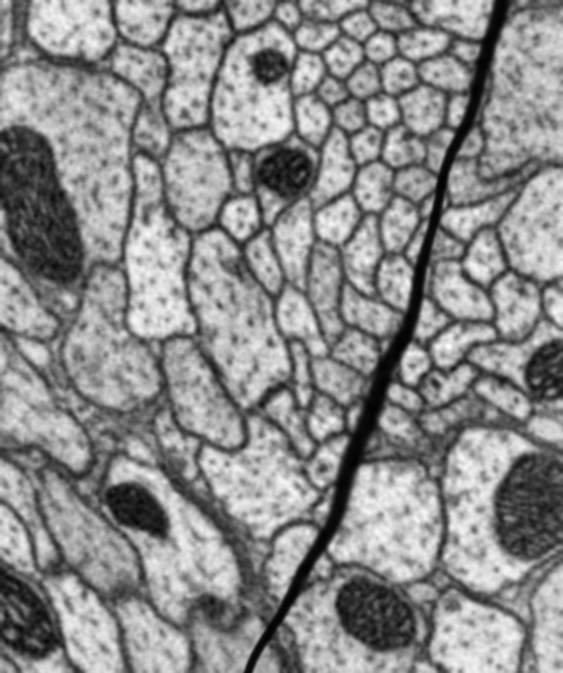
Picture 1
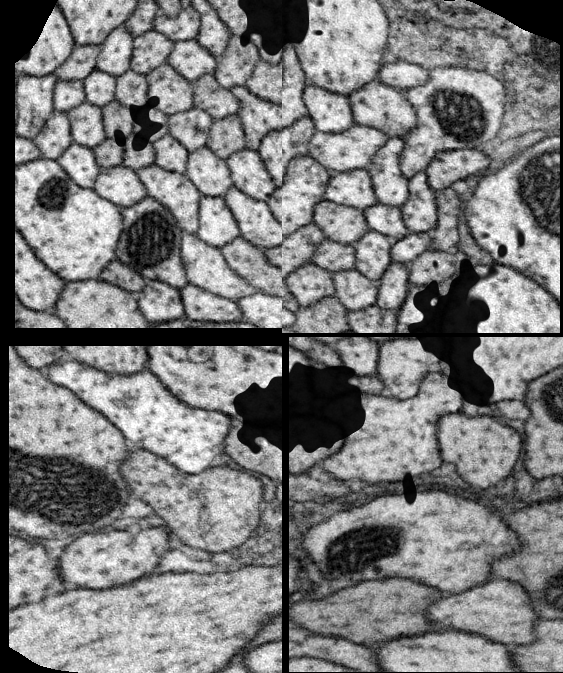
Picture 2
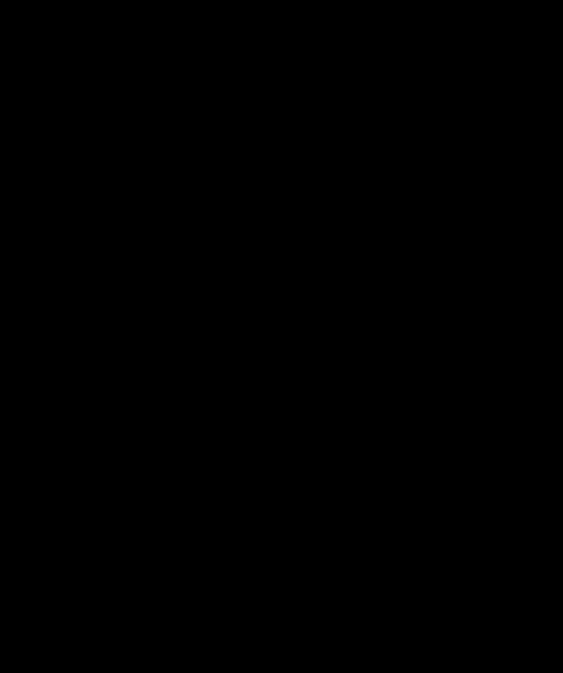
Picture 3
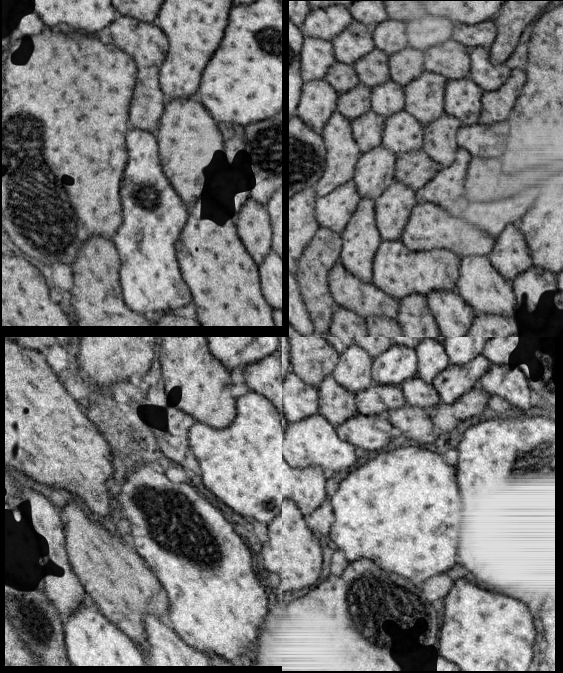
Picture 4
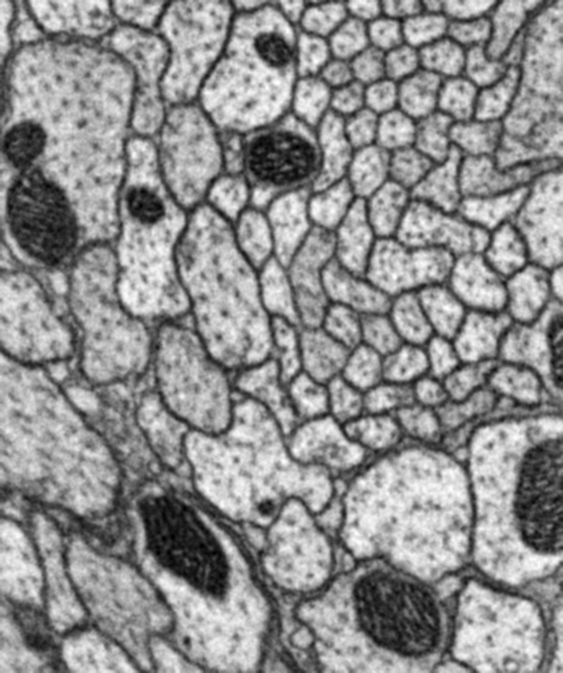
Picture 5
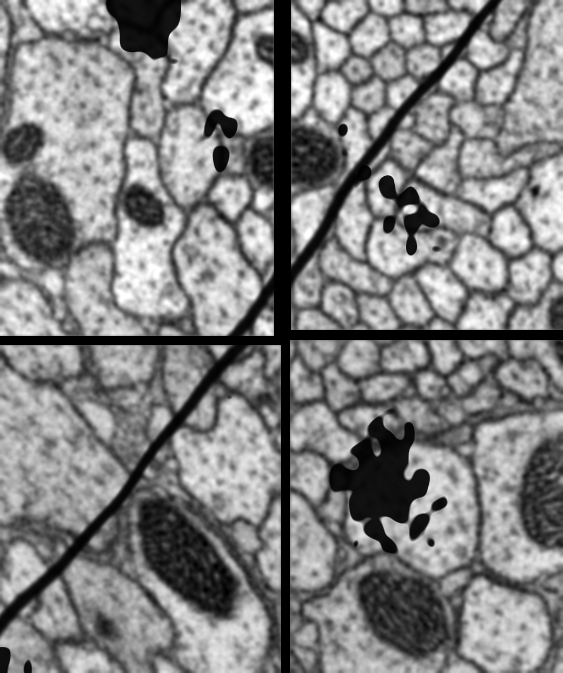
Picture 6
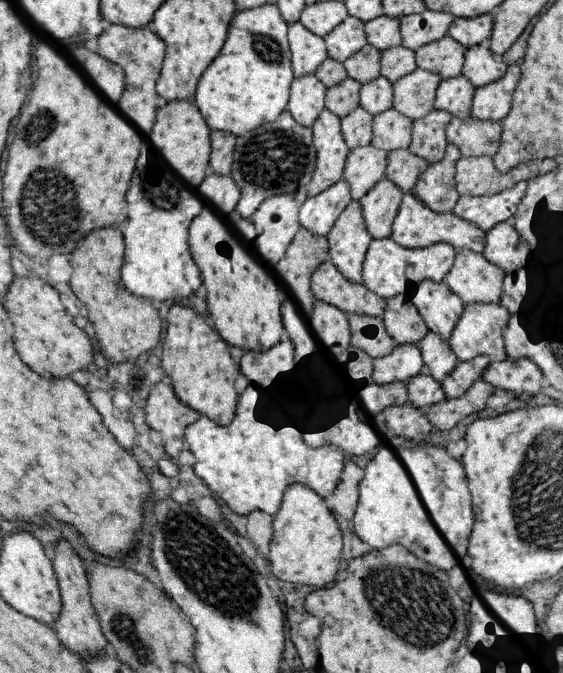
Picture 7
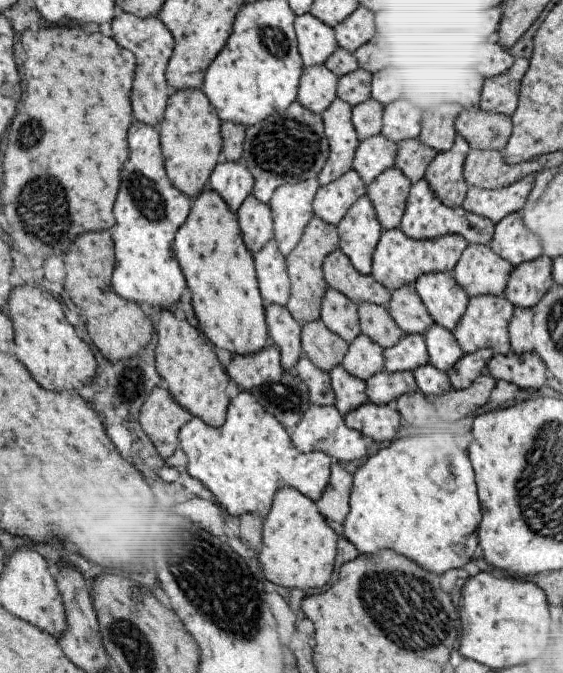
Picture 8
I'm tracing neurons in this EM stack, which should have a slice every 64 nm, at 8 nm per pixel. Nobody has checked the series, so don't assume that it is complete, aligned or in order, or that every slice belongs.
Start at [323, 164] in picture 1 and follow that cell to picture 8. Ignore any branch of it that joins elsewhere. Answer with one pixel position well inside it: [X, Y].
[342, 140]

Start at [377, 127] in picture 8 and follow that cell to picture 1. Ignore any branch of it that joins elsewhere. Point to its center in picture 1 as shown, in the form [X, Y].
[365, 147]

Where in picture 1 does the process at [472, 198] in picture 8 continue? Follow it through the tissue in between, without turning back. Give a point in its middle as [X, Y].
[460, 222]

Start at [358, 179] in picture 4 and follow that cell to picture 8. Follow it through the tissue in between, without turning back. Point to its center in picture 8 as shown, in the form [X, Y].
[373, 155]

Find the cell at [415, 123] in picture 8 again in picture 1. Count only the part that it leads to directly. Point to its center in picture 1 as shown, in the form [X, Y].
[401, 149]

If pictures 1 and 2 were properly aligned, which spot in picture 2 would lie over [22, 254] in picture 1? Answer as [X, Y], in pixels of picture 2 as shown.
[78, 524]

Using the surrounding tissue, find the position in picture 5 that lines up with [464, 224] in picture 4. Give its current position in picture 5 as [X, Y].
[457, 224]

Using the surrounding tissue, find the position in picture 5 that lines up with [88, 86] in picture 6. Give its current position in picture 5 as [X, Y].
[90, 82]

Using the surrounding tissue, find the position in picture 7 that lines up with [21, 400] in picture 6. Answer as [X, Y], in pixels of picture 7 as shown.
[24, 385]

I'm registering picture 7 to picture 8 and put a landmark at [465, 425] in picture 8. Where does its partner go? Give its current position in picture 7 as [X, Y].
[460, 429]

